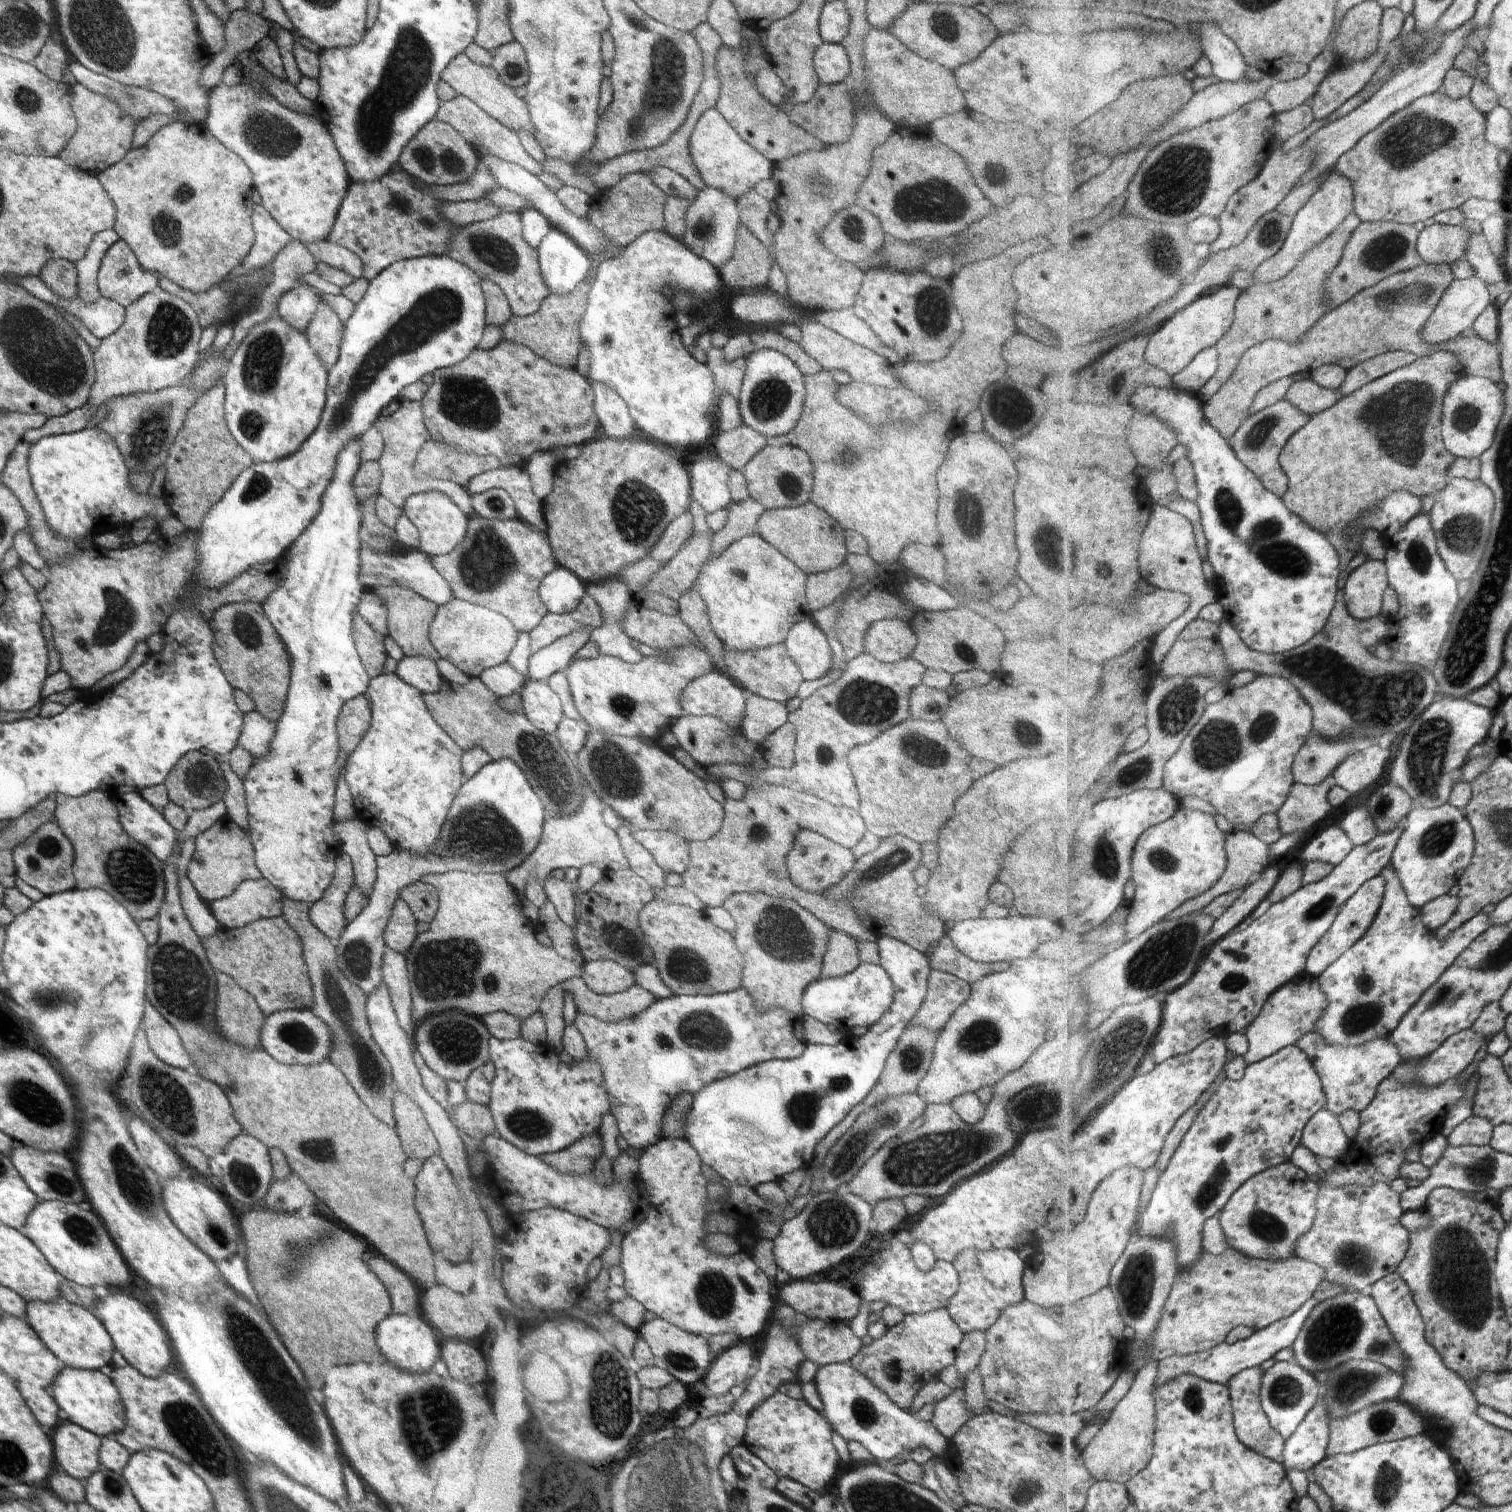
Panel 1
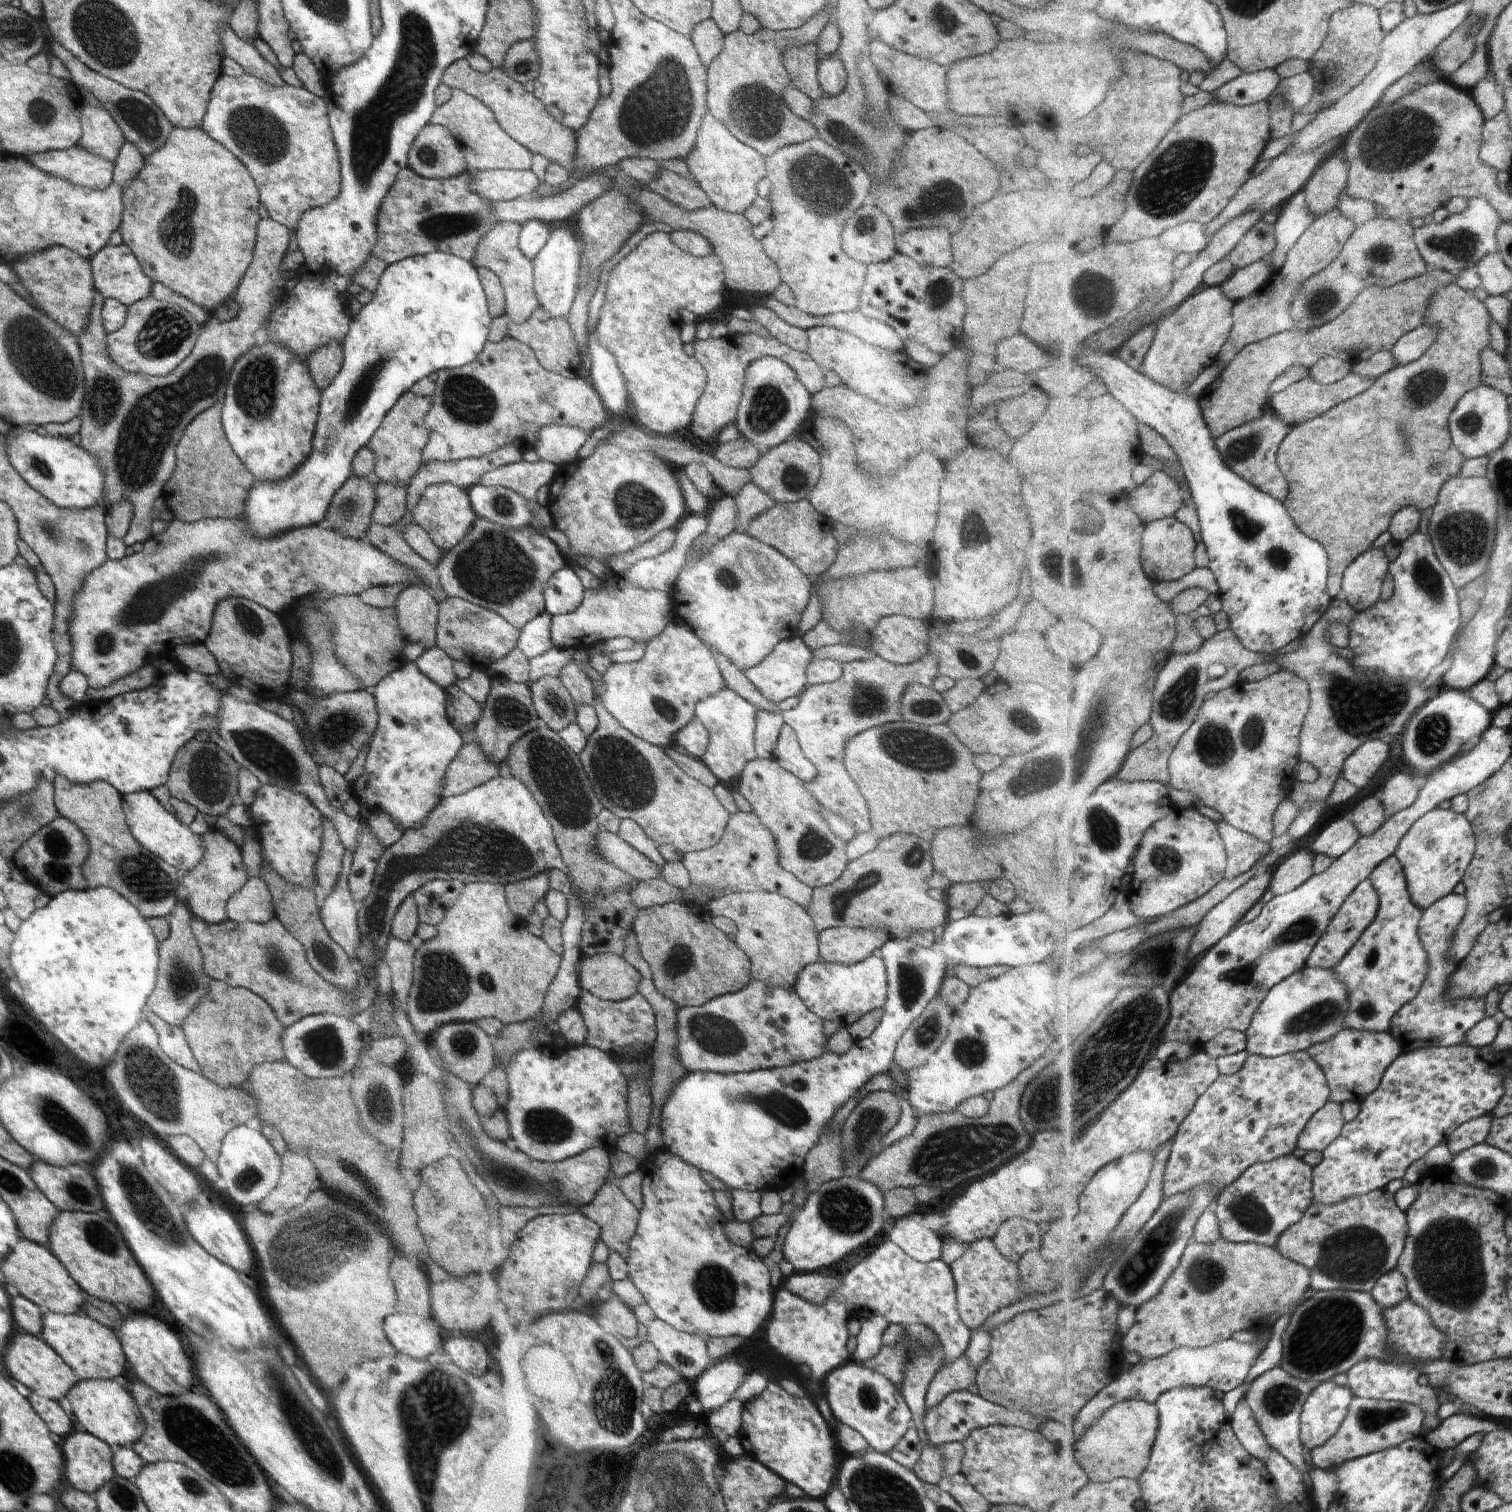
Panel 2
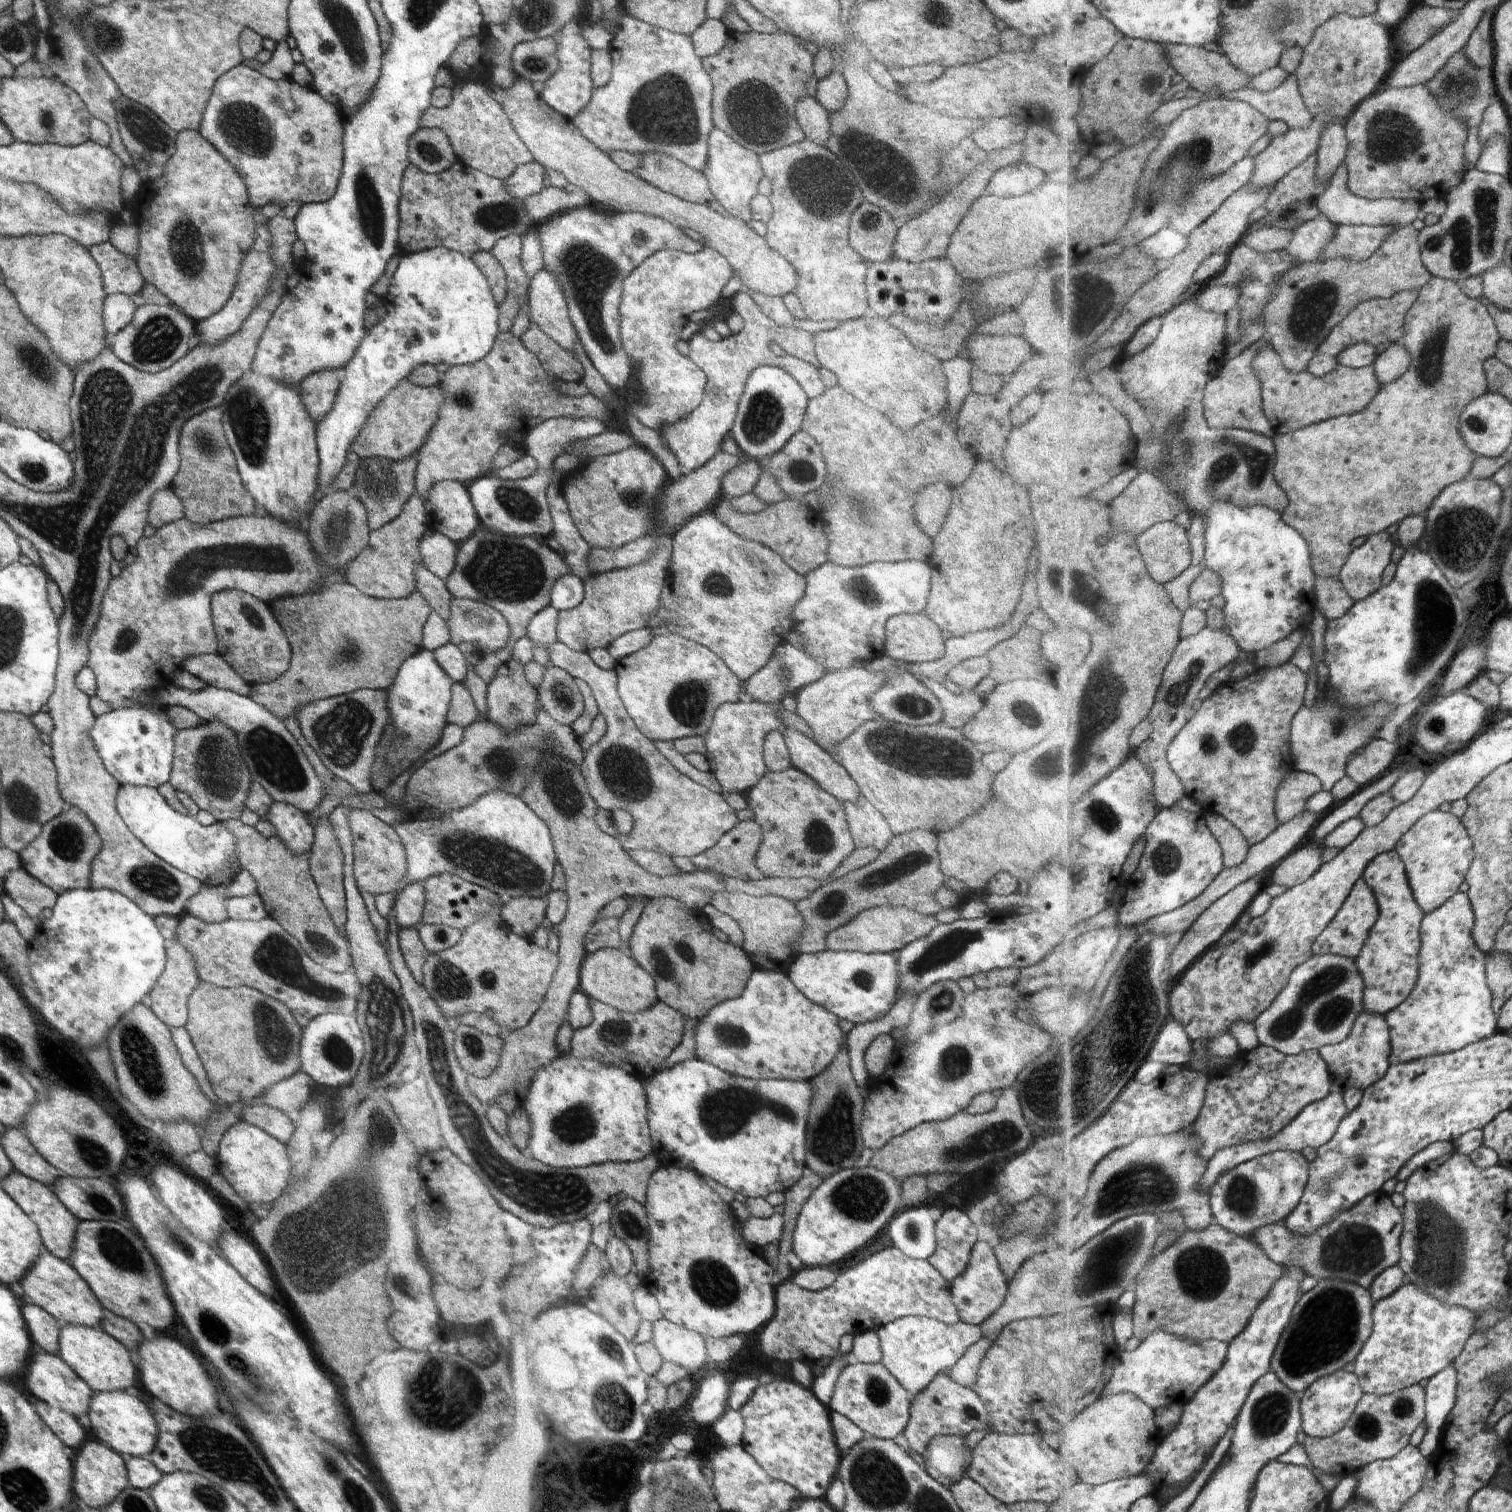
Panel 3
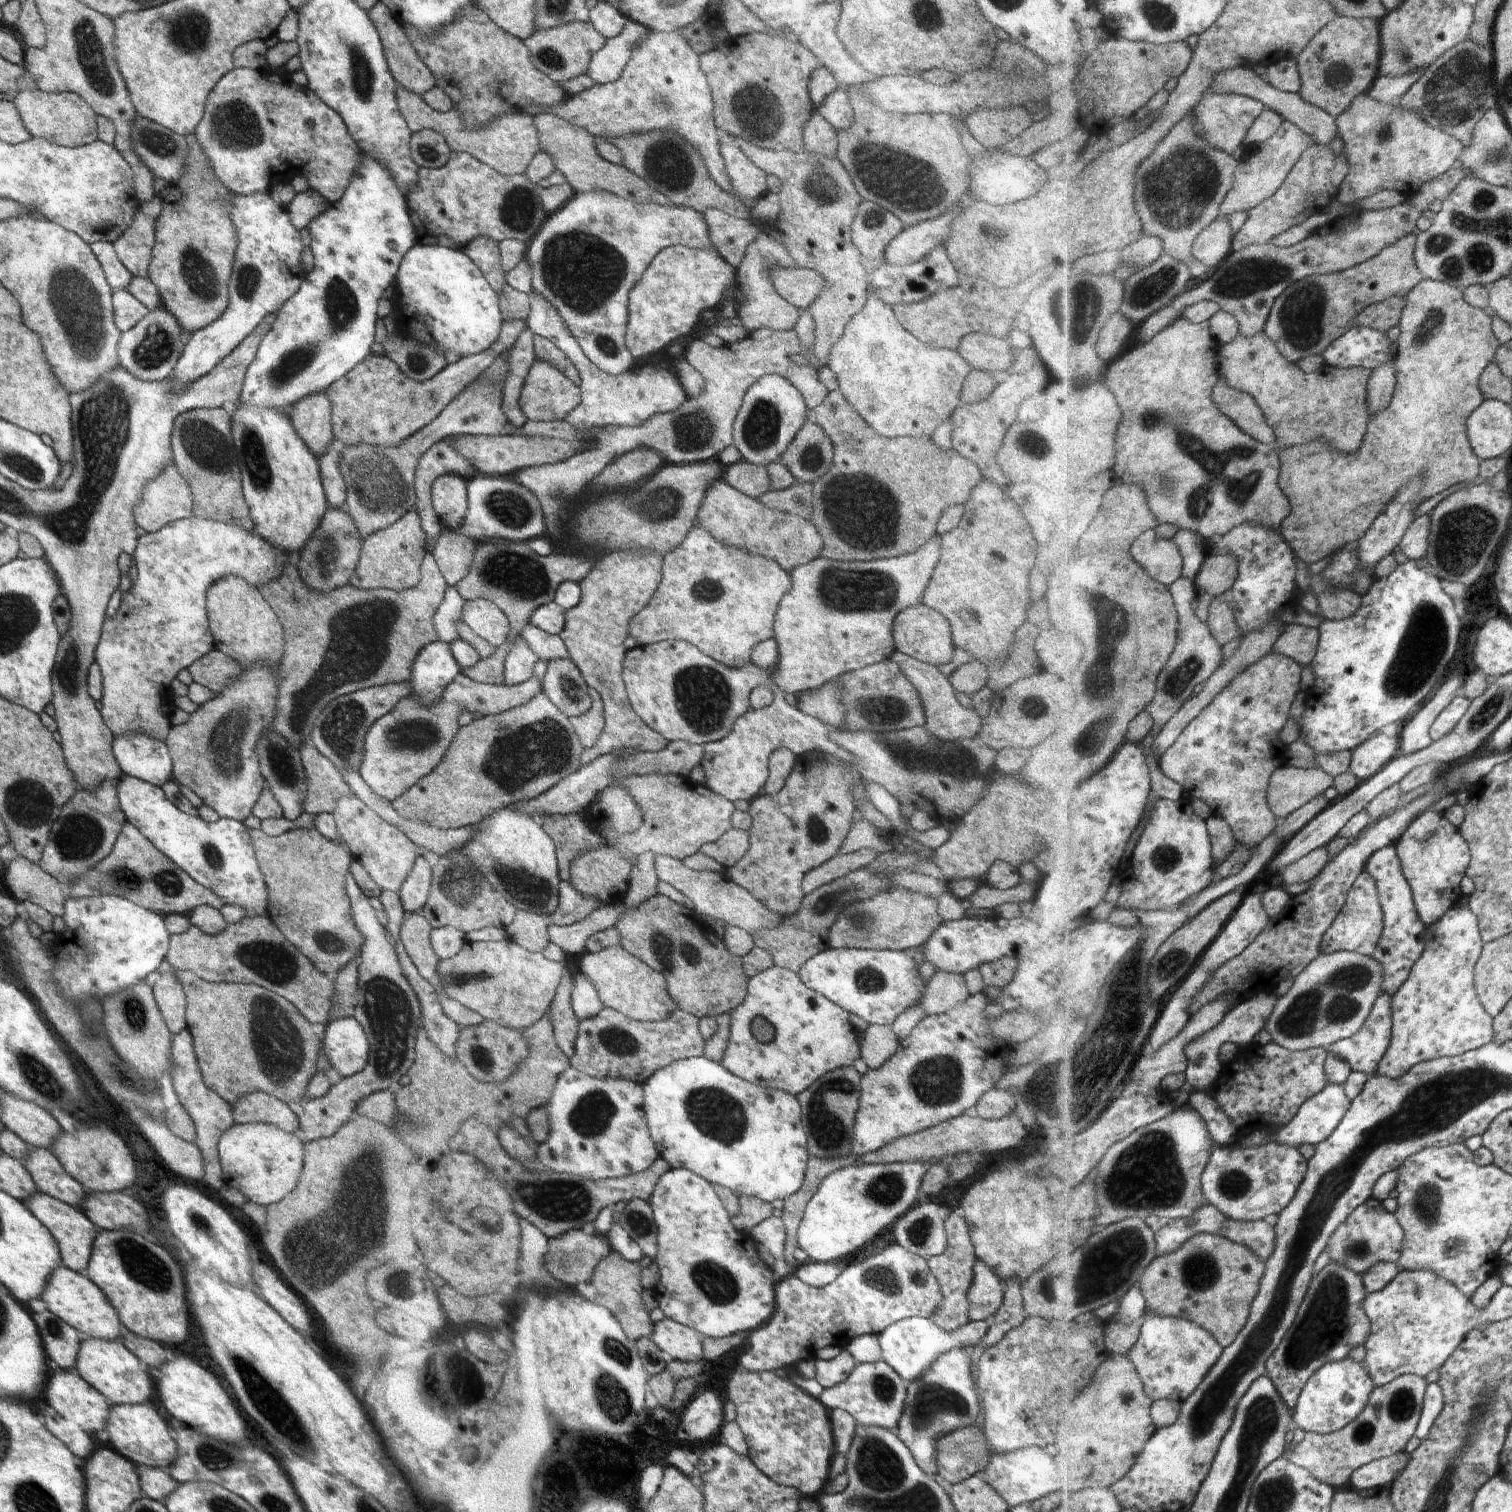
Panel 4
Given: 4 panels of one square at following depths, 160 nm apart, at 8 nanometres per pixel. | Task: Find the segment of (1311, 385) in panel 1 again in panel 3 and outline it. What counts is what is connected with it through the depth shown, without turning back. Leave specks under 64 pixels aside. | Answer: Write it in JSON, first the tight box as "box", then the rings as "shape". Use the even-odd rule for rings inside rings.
{"box":[1254,346,1382,434],"shape":[[[1266,346],[1258,354],[1254,366],[1260,374],[1260,380],[1264,382],[1266,416],[1277,433],[1281,434],[1290,434],[1336,416],[1362,412],[1372,404],[1382,388],[1376,366],[1351,368],[1342,365],[1332,374],[1320,378],[1309,370],[1290,372],[1273,346]]]}

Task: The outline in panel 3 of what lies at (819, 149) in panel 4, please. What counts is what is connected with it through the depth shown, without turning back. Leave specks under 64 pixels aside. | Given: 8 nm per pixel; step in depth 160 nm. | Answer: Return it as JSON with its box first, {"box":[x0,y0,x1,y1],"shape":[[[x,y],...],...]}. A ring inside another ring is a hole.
{"box":[795,95,830,147],"shape":[[[809,95],[800,98],[796,104],[795,118],[807,140],[814,144],[826,147],[826,140],[830,138],[829,113],[821,106],[814,97]]]}

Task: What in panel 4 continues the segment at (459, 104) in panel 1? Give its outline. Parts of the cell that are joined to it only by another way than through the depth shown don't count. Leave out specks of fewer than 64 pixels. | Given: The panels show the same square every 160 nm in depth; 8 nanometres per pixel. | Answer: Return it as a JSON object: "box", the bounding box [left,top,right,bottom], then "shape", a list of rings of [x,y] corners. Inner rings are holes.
{"box":[395,85,541,176],"shape":[[[397,85],[395,95],[399,111],[413,133],[420,132],[422,129],[435,130],[445,138],[452,151],[471,154],[504,176],[525,174],[530,161],[541,150],[539,134],[533,123],[534,116],[528,113],[516,112],[511,115],[500,115],[487,127],[479,131],[470,131],[463,128],[461,114],[454,109],[445,113],[438,112],[429,107],[420,95],[411,93],[400,85]]]}

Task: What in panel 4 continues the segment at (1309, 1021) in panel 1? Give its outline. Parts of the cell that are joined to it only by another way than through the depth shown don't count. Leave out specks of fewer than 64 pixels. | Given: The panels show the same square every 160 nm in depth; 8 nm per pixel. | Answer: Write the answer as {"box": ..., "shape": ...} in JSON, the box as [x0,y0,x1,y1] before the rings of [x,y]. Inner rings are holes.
{"box":[1268,951,1385,1051],"shape":[[[1356,951],[1323,952],[1302,974],[1296,975],[1292,987],[1278,998],[1278,1006],[1268,1023],[1268,1030],[1278,1044],[1293,1051],[1316,1047],[1330,1050],[1336,1043],[1354,1036],[1364,1028],[1371,1012],[1375,1010],[1375,1004],[1385,992],[1384,977],[1384,965],[1370,955]]]}

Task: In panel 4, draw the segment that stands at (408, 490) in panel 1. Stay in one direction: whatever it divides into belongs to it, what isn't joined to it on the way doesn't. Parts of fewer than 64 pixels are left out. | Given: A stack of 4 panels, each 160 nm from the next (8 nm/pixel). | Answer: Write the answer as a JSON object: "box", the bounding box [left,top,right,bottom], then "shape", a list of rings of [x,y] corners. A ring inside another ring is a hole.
{"box":[326,320,527,448],"shape":[[[505,320],[498,340],[485,351],[468,355],[446,365],[430,380],[408,378],[385,354],[370,353],[346,376],[333,382],[326,390],[331,404],[333,435],[344,448],[358,443],[395,445],[430,424],[470,383],[503,353],[511,349],[521,331],[527,328],[523,320]]]}

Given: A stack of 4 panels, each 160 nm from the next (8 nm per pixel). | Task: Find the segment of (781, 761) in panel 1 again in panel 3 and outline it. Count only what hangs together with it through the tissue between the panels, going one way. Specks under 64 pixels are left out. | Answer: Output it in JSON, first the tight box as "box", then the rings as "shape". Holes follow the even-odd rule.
{"box":[783,727,860,802],"shape":[[[787,727],[783,735],[790,758],[790,767],[810,776],[822,790],[834,796],[838,801],[856,802],[860,790],[845,769],[828,756],[816,742],[804,734]]]}

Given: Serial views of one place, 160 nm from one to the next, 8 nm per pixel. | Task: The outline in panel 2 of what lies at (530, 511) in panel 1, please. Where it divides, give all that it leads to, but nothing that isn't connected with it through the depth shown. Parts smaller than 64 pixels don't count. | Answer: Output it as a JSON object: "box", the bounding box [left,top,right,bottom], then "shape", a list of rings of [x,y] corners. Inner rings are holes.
{"box":[479,460,557,503],"shape":[[[522,460],[487,472],[479,484],[487,487],[508,487],[526,497],[531,503],[536,503],[537,490],[550,484],[557,467],[548,461],[529,463]]]}

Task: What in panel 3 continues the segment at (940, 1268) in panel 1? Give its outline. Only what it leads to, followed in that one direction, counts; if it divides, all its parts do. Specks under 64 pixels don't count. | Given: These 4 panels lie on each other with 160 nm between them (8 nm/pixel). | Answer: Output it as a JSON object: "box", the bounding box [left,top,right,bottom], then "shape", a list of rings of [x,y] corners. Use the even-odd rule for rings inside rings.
{"box":[759,1246,960,1365],"shape":[[[890,1246],[881,1252],[872,1254],[869,1258],[856,1264],[854,1268],[836,1275],[836,1281],[825,1290],[812,1292],[796,1286],[790,1280],[781,1283],[775,1291],[774,1317],[759,1330],[760,1350],[780,1362],[799,1360],[813,1365],[821,1358],[835,1358],[841,1339],[852,1332],[868,1332],[892,1323],[894,1320],[908,1316],[934,1318],[934,1320],[952,1326],[960,1322],[958,1310],[952,1302],[952,1292],[948,1280],[927,1260],[912,1259],[898,1248]]]}

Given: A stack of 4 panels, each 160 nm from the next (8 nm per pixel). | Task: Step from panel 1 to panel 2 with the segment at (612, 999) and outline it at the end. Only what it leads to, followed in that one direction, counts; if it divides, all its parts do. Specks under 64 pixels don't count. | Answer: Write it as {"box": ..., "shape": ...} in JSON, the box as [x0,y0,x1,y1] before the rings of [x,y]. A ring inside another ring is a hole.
{"box":[576,989,657,1060],"shape":[[[581,989],[576,1008],[587,1028],[585,1044],[607,1052],[614,1060],[625,1056],[650,1058],[657,1037],[655,1014],[652,1005],[640,993],[623,1001],[605,1001]]]}

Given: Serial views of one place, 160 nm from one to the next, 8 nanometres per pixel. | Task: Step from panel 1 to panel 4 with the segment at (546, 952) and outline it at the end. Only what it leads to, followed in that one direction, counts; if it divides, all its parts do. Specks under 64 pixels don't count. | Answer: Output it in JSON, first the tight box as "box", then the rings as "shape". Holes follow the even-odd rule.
{"box":[437,939,566,1029],"shape":[[[508,939],[503,941],[472,941],[452,958],[441,960],[437,973],[441,987],[449,999],[458,1001],[462,1006],[477,1012],[485,1020],[494,1021],[506,1028],[525,1029],[539,1021],[555,997],[556,987],[566,972],[566,964],[548,960],[544,953],[533,953]]]}

